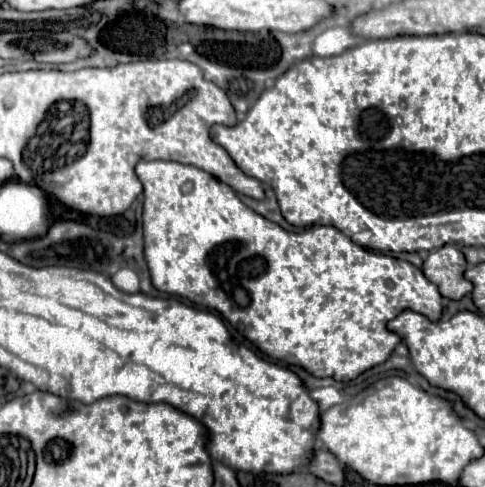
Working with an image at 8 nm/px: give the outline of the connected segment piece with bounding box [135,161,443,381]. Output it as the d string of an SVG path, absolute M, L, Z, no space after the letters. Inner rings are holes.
M141 161L135 167L135 173L143 183L143 195L145 195L145 201L143 201L145 259L147 259L151 281L155 285L155 289L159 289L163 293L185 297L195 305L201 305L201 307L207 307L207 309L213 309L213 311L221 313L235 329L239 329L239 333L243 337L247 337L251 343L255 343L255 347L259 351L263 351L265 355L269 355L269 357L285 361L287 365L303 367L313 377L333 377L335 381L353 381L361 373L365 373L367 369L387 361L389 355L393 353L393 349L399 345L399 335L387 331L387 321L395 319L405 309L417 311L421 315L429 315L429 319L433 319L433 321L437 321L441 317L443 307L441 307L441 293L439 293L437 285L431 283L429 279L425 279L423 271L417 269L415 265L411 265L409 261L401 261L401 259L395 259L395 257L385 255L385 253L369 251L369 249L353 243L347 235L343 235L335 227L315 225L315 227L309 227L309 229L297 231L297 233L285 231L277 223L261 217L259 213L255 213L253 209L243 205L241 199L237 197L237 193L229 185L221 183L219 179L209 175L207 171L197 169L193 165L183 165L183 163L177 163L177 161Z

